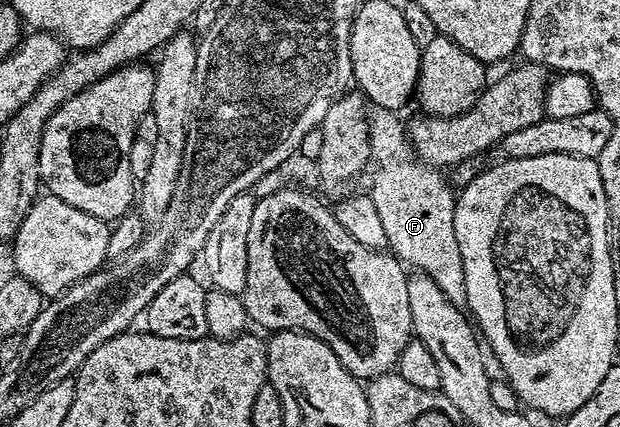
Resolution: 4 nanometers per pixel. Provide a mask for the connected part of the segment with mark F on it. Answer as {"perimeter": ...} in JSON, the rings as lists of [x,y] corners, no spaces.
{"perimeter":[[[380,109],[369,115],[370,156],[373,165],[378,165],[378,171],[374,174],[374,187],[369,187],[368,193],[384,223],[386,245],[389,253],[399,262],[436,280],[440,292],[444,292],[452,304],[465,307],[464,266],[454,227],[455,191],[448,182],[446,187],[445,180],[438,175],[441,173],[435,167],[418,161],[404,122],[402,126],[398,117],[393,110]]]}

